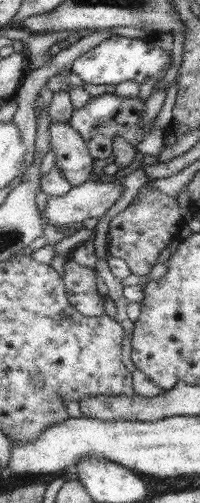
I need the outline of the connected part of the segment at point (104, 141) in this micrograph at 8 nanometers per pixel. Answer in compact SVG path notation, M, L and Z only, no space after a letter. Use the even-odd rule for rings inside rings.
M115 92L104 93L99 96L90 97L88 102L81 109L72 113L70 123L75 127L76 132L86 141L86 148L91 157L100 160L100 158L110 158L114 153L115 138L121 137L128 145L136 148L136 145L149 135L149 131L154 127L154 123L148 123L146 126L140 124L141 114L145 109L145 100L140 97L126 98L118 96Z

